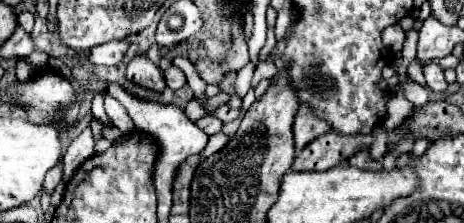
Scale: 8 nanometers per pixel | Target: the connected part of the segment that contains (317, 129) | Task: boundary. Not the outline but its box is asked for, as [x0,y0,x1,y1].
[292,106,328,154]

